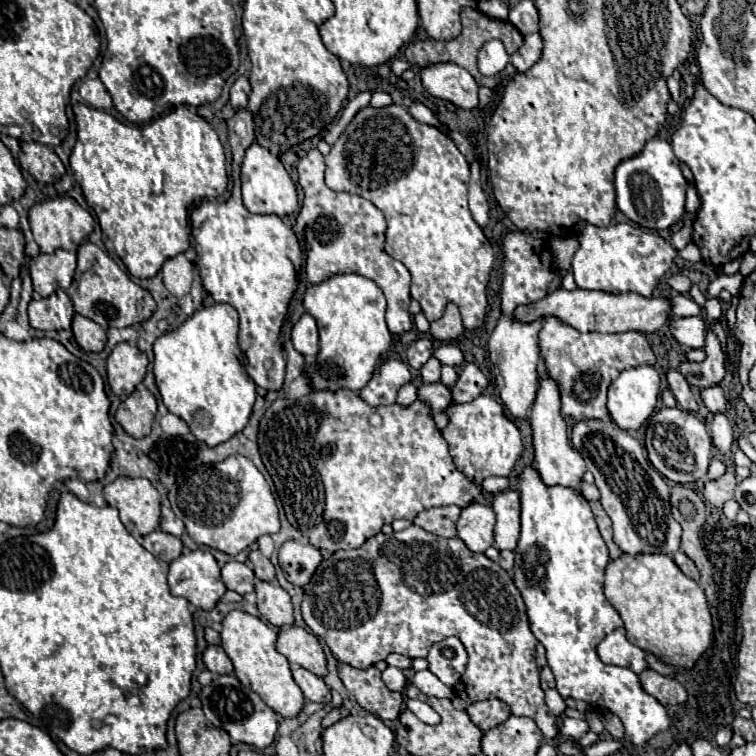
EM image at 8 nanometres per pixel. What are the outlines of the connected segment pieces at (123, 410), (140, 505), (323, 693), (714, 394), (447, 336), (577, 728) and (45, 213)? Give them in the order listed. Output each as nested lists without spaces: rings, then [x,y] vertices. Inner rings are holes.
[[[138,384],[136,390],[118,406],[116,422],[134,438],[144,438],[152,430],[152,422],[156,416],[156,398],[144,386]]]
[[[120,476],[104,486],[104,498],[118,508],[122,524],[134,536],[146,536],[160,528],[160,494],[146,478]]]
[[[292,664],[292,676],[308,700],[330,702],[330,688],[324,684],[324,680],[320,676],[316,676],[296,664]]]
[[[708,386],[708,390],[700,390],[700,398],[712,414],[726,412],[726,396],[722,386]]]
[[[448,304],[444,316],[440,320],[432,322],[432,328],[430,328],[430,334],[442,342],[450,342],[450,340],[458,338],[462,332],[464,332],[462,318],[460,318],[460,312],[454,304]]]
[[[564,718],[560,726],[560,734],[570,736],[574,740],[580,740],[588,732],[588,722],[586,720],[576,720],[576,718]]]
[[[60,196],[48,202],[40,202],[36,206],[30,208],[28,212],[28,220],[30,220],[30,228],[34,234],[34,240],[38,242],[40,250],[44,254],[52,254],[58,248],[62,250],[72,250],[76,252],[78,246],[90,236],[90,232],[94,230],[94,218],[88,210],[84,210],[74,198],[70,196]]]

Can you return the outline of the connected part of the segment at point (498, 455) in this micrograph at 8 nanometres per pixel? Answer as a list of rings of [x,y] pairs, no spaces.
[[[484,394],[468,404],[452,404],[446,412],[450,422],[442,430],[442,436],[450,446],[456,468],[476,484],[488,476],[508,476],[522,452],[522,440],[516,424],[506,418],[502,404]]]

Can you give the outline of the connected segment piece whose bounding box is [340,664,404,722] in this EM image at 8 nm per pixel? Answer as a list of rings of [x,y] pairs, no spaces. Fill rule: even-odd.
[[[340,664],[340,678],[350,696],[368,710],[370,714],[380,716],[380,720],[396,720],[404,704],[402,692],[392,692],[384,686],[380,670],[356,670],[348,664]]]

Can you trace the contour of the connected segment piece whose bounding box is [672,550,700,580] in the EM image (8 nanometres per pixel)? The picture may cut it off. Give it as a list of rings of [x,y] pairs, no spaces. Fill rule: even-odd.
[[[678,550],[674,556],[672,556],[672,560],[676,562],[676,566],[688,576],[688,578],[692,578],[692,580],[698,580],[700,578],[700,574],[698,574],[698,570],[696,570],[696,566],[694,566],[694,562],[682,552],[682,550]]]

